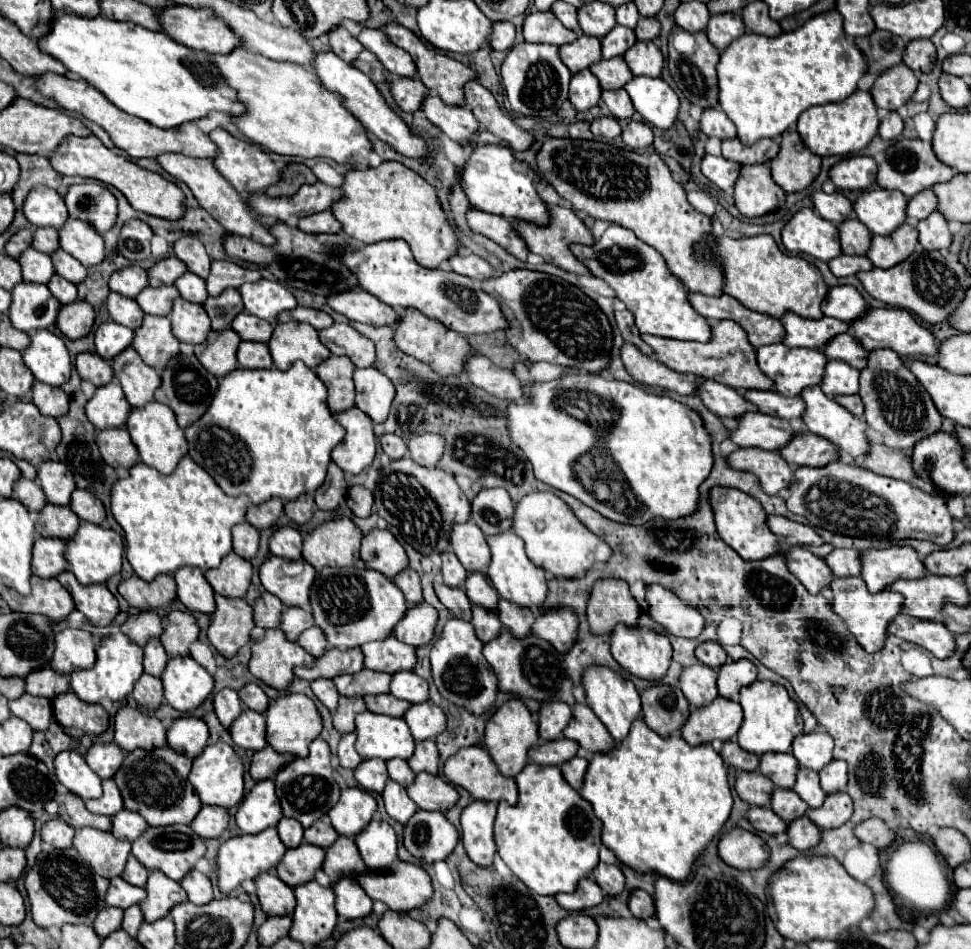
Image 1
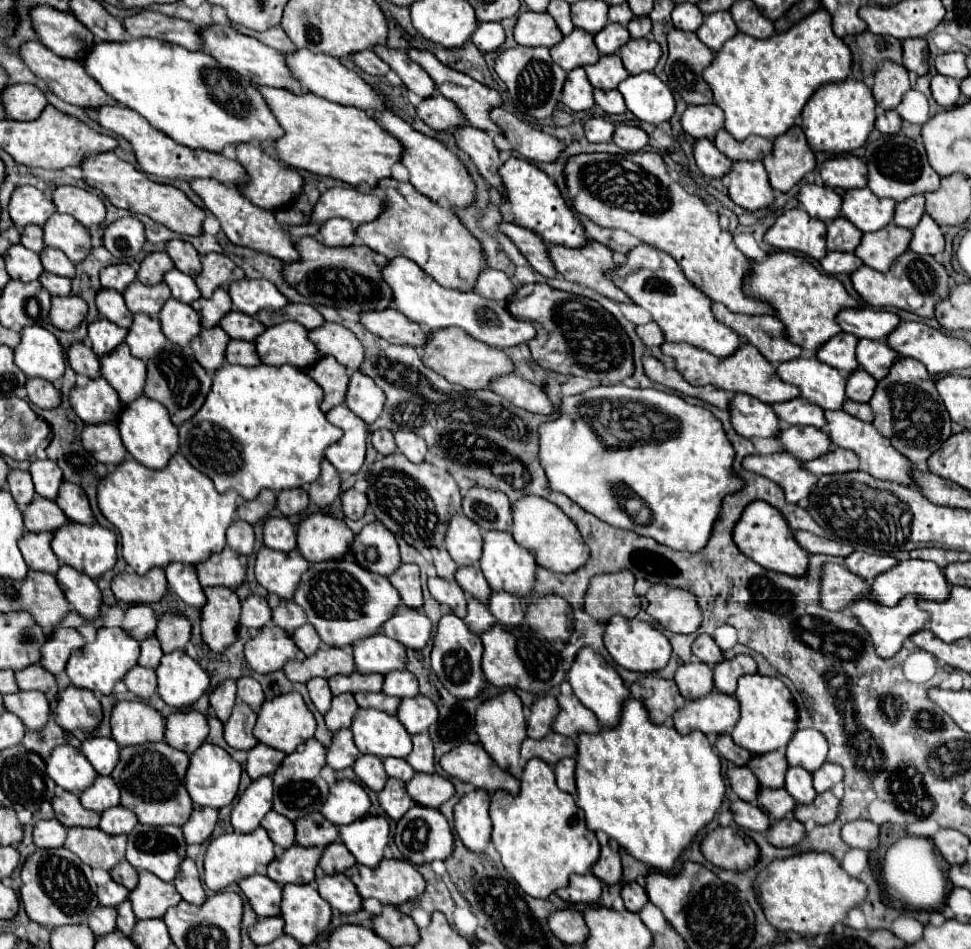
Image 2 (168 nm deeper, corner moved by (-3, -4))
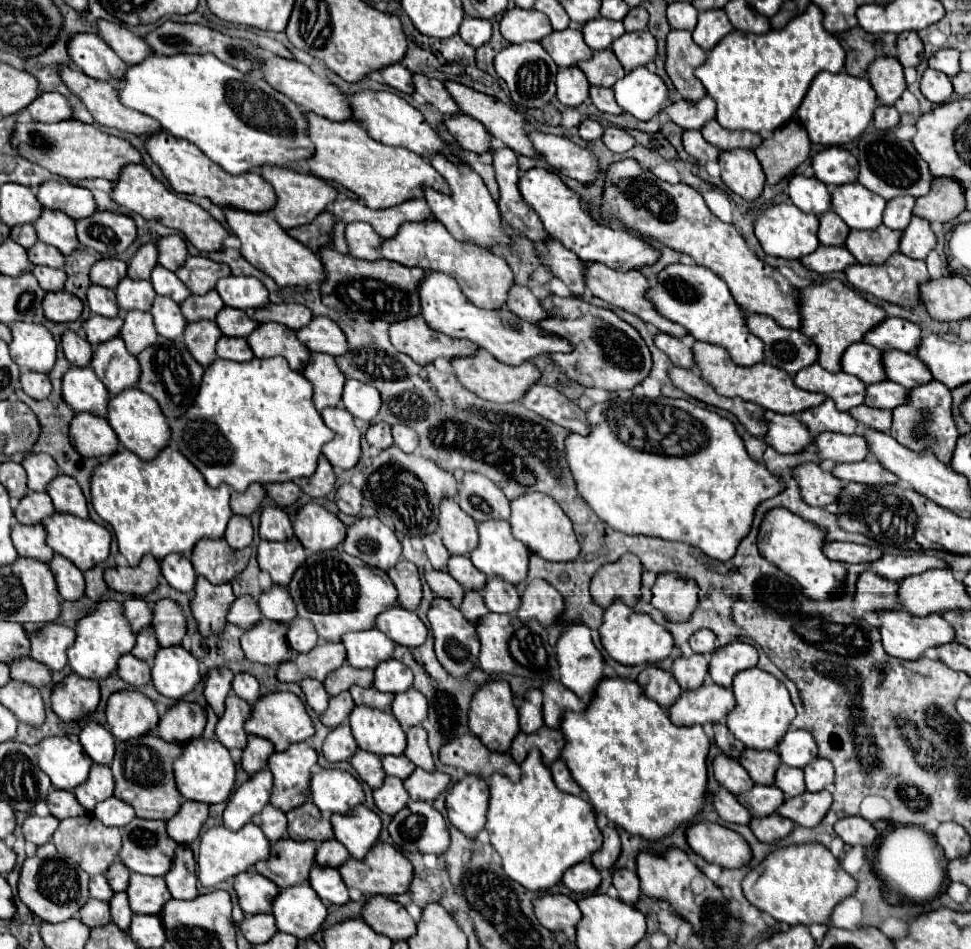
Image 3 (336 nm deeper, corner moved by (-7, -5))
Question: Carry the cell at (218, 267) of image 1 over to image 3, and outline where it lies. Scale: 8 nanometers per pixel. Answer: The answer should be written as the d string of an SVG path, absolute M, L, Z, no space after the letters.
M189 256L175 274L193 294L205 294L215 288L219 278L231 276L231 270L227 264L217 264L209 258Z

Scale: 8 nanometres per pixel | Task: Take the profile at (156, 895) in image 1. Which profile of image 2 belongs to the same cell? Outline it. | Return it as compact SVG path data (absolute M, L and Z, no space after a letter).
M141 871L139 885L129 895L137 919L159 919L165 911L177 905L183 897L175 891L173 883L161 881L157 875Z

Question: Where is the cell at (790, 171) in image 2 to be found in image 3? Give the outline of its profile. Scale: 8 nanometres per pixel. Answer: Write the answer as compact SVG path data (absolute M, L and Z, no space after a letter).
M791 120L783 124L783 128L777 128L773 136L763 140L753 152L761 162L767 182L777 184L781 178L795 172L795 168L809 156L809 148L811 140L807 130L797 120Z

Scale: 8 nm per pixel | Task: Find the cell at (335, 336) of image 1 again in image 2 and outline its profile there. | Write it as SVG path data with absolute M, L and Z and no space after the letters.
M323 323L323 327L313 329L309 337L321 355L335 357L351 371L357 371L365 359L363 345L355 337L355 333L339 323Z

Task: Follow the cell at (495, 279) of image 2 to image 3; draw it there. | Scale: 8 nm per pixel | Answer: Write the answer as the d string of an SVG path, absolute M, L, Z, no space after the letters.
M513 286L511 288L509 300L507 300L507 308L511 312L515 312L515 316L519 316L521 320L527 320L531 324L539 324L541 320L551 318L551 314L543 310L541 302L525 286Z

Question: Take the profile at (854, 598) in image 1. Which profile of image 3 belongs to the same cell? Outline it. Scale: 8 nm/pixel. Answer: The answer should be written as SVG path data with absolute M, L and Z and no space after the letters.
M889 610L889 612L879 612L879 618L883 622L879 632L883 636L885 652L901 660L919 660L927 648L937 648L955 642L955 630L951 628L951 624L947 624L947 620L941 614L917 618L903 610Z

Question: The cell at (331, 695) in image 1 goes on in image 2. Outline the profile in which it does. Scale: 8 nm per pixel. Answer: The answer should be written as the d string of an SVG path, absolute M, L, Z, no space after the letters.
M315 677L307 683L307 689L309 689L309 697L311 701L315 703L315 707L319 709L319 713L327 713L331 709L331 691L327 687L327 681L323 681L323 677Z

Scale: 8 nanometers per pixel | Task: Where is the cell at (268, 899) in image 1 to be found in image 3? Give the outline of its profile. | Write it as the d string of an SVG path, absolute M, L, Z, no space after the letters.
M255 870L235 876L233 888L237 892L237 902L245 914L271 912L273 898L275 894L279 894L277 884L273 884L265 876L259 876L259 872Z

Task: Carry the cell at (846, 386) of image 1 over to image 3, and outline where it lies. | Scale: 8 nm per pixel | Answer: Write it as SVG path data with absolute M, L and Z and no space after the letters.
M885 380L879 384L871 384L867 386L867 396L865 396L865 404L871 408L885 408L885 410L895 410L899 404L907 402L907 388Z

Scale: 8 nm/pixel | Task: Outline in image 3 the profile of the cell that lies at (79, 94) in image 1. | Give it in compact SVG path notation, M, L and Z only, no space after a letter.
M159 132L147 140L147 152L151 154L153 162L159 164L159 168L163 170L165 178L169 180L175 192L183 192L191 196L205 196L219 208L233 206L235 210L245 210L253 214L271 212L275 206L275 200L277 200L275 190L271 188L269 182L261 178L261 174L247 172L241 176L231 176L223 172L219 164L215 164L213 160L207 160L207 156L203 156L203 152L199 152L199 148L195 148L187 140L171 138L167 132Z

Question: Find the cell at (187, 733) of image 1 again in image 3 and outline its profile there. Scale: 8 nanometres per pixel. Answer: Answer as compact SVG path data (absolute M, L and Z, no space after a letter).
M177 702L159 718L157 736L165 742L185 744L199 738L205 728L205 708L195 702Z

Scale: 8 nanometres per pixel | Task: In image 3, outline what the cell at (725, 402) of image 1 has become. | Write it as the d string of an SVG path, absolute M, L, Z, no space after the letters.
M767 412L765 420L769 424L765 442L777 452L797 454L813 444L813 436L811 432L807 432L807 428L803 428L803 424L799 424L799 416Z

